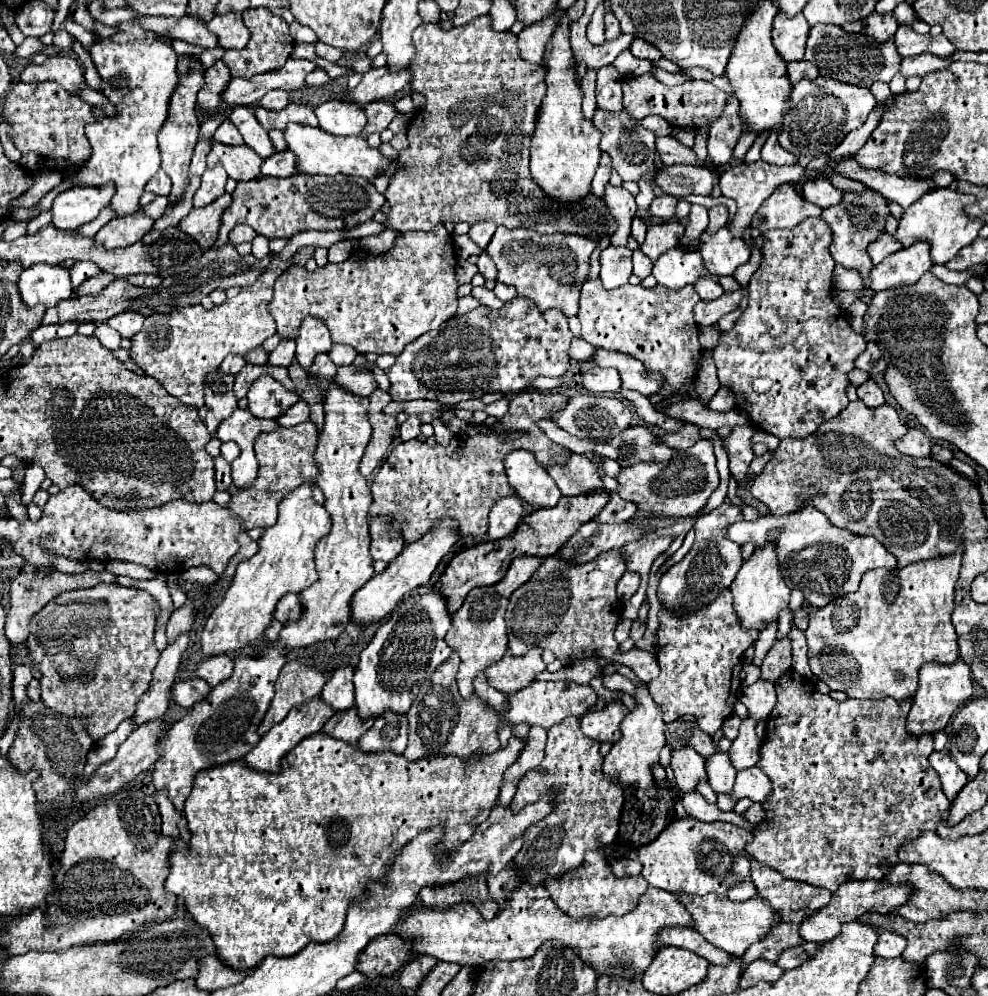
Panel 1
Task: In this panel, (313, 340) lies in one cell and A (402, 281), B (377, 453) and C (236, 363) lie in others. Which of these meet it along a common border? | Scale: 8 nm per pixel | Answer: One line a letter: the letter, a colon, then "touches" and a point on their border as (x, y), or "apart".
A: touches (321, 320)
B: apart
C: apart

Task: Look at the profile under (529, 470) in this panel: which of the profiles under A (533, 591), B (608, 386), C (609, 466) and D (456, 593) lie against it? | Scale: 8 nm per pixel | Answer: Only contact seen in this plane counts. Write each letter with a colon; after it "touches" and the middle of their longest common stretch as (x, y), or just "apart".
A: apart
B: apart
C: apart
D: touches (550, 506)

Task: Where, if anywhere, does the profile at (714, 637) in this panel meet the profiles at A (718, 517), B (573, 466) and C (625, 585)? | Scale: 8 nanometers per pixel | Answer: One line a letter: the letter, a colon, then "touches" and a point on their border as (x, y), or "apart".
A: touches (693, 610)
B: apart
C: apart

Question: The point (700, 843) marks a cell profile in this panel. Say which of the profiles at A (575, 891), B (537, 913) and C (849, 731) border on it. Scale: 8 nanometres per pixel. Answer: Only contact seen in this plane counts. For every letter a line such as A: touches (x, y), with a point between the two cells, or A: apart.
A: touches (622, 877)
B: touches (664, 889)
C: touches (745, 850)

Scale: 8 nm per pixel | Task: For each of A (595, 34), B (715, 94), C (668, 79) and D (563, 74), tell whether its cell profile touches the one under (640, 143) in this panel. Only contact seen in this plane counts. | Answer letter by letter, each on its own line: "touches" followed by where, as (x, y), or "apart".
A: apart
B: touches (631, 116)
C: apart
D: touches (600, 133)

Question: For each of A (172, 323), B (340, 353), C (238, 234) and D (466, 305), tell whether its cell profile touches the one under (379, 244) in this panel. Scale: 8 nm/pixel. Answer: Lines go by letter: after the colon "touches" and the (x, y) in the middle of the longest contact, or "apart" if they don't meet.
A: touches (372, 234)
B: apart
C: apart
D: apart

